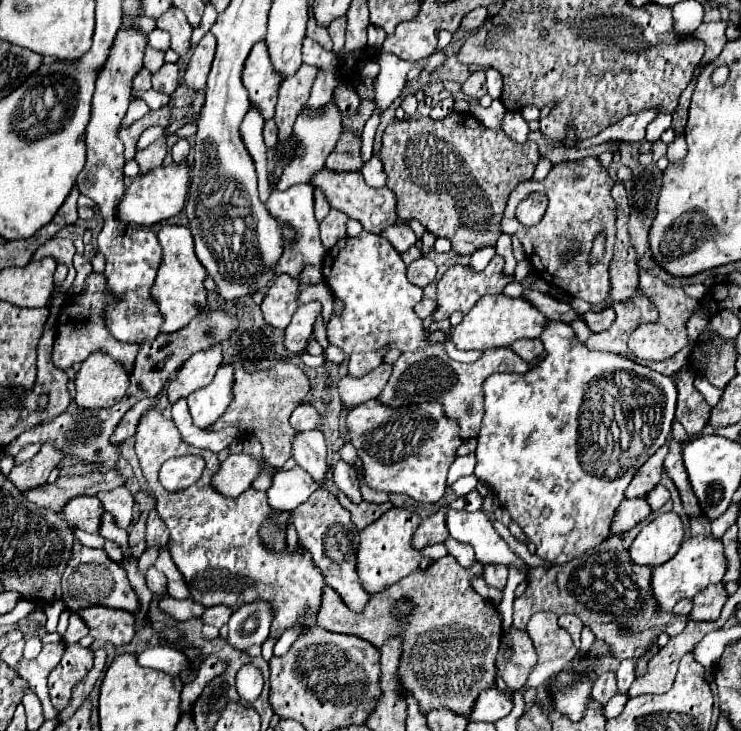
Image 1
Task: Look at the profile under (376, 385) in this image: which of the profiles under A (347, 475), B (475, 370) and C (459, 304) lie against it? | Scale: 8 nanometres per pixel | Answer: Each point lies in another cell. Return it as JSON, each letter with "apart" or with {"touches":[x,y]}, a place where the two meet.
{"A":"apart","B":{"touches":[385,383]},"C":"apart"}

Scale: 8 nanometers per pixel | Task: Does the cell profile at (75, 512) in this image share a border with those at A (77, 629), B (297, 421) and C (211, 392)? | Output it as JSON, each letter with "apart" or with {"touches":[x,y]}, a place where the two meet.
{"A":"apart","B":"apart","C":"apart"}

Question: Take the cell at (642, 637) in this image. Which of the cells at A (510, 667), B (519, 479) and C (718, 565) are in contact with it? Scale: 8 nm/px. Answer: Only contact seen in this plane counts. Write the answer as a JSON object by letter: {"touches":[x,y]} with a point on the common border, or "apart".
{"A":{"touches":[518,628]},"B":{"touches":[582,552]},"C":{"touches":[654,596]}}

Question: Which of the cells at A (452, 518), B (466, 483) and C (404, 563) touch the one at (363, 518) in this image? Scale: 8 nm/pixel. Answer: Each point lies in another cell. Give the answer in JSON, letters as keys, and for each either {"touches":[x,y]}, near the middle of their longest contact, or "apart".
{"A":"apart","B":"apart","C":{"touches":[368,524]}}

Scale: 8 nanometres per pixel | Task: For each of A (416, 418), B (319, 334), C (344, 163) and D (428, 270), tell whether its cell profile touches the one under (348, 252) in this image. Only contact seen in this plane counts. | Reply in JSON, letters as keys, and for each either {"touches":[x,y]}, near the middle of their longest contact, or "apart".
{"A":"apart","B":{"touches":[326,336]},"C":"apart","D":{"touches":[409,280]}}

